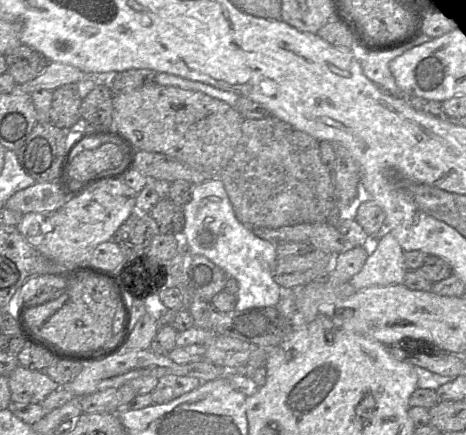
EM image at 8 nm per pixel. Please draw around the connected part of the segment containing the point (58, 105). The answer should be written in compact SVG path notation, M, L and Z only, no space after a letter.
M67 84L53 90L50 122L66 130L77 128L81 124L82 99L77 84Z

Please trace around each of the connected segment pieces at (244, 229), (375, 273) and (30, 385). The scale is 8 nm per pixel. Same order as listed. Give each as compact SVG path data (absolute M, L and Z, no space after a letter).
M221 179L193 184L192 197L182 208L185 225L181 241L187 251L205 256L238 282L234 310L275 306L282 296L282 288L273 279L276 244L258 237L250 227L238 221Z
M387 232L378 240L361 271L349 283L356 290L402 284L406 272L404 250L396 238Z
M21 366L15 368L7 378L13 404L41 404L60 387L45 372Z

